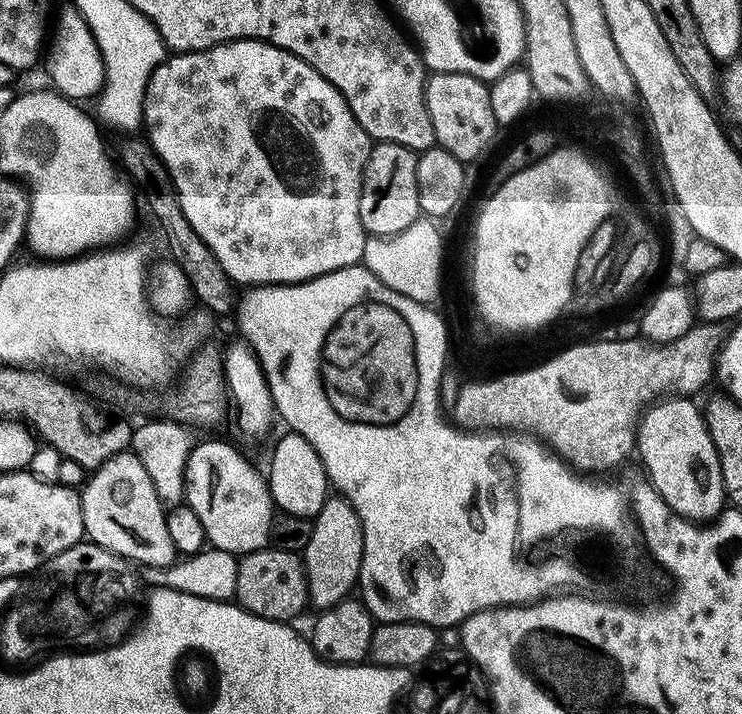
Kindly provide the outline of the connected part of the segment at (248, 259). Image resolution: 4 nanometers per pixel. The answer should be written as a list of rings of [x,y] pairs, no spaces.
[[[230,40],[227,44],[216,44],[213,48],[207,48],[201,52],[181,52],[169,55],[154,69],[151,78],[148,80],[148,85],[144,91],[142,128],[143,131],[148,131],[146,133],[148,143],[151,144],[161,162],[165,164],[165,168],[173,180],[177,190],[178,202],[181,204],[182,214],[186,216],[186,221],[197,231],[198,237],[202,238],[202,241],[213,252],[214,258],[221,264],[222,270],[228,275],[233,285],[301,284],[303,280],[313,280],[316,276],[325,276],[334,270],[342,270],[346,266],[363,261],[366,233],[362,226],[362,218],[360,217],[360,195],[362,194],[362,182],[364,181],[364,168],[368,164],[368,154],[372,151],[373,141],[366,134],[366,130],[362,130],[362,126],[358,126],[358,122],[354,118],[350,106],[344,101],[342,93],[330,82],[326,82],[326,78],[322,78],[322,74],[318,74],[318,70],[314,70],[309,64],[302,62],[302,58],[298,58],[278,46],[268,44],[264,40]]]

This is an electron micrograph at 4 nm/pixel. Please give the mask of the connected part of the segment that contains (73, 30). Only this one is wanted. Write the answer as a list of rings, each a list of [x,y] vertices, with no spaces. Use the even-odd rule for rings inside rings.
[[[65,5],[58,16],[54,34],[50,36],[44,59],[53,89],[73,102],[95,99],[104,88],[105,64],[89,24],[79,10]],[[49,47],[49,48],[48,48]],[[48,52],[48,54],[47,54]]]

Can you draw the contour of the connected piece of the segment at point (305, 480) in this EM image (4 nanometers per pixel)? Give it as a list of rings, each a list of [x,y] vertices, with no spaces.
[[[289,431],[276,444],[272,452],[272,461],[266,467],[268,489],[273,505],[286,516],[316,517],[330,495],[330,481],[318,458],[318,450],[306,442],[297,432]]]

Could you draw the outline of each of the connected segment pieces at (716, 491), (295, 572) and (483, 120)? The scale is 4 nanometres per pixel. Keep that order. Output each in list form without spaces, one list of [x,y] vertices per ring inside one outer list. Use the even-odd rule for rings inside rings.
[[[673,396],[671,398],[661,398],[651,405],[645,411],[644,415],[640,417],[640,426],[636,430],[636,446],[635,451],[640,452],[640,460],[644,463],[644,468],[647,479],[654,486],[654,490],[662,497],[666,502],[666,506],[670,511],[675,512],[678,516],[683,516],[685,520],[691,520],[693,522],[711,522],[715,520],[718,515],[726,507],[726,497],[724,495],[724,483],[722,482],[722,466],[720,465],[720,456],[716,453],[716,443],[712,441],[712,435],[708,433],[708,424],[704,420],[704,414],[701,405],[696,405],[697,401],[692,398],[685,398],[682,396]]]
[[[275,546],[247,552],[238,559],[238,586],[234,600],[241,608],[258,618],[292,622],[303,608],[309,607],[303,559],[297,553]]]
[[[433,72],[424,86],[424,101],[434,126],[436,144],[454,154],[454,158],[465,162],[476,160],[495,138],[498,125],[490,106],[489,85],[485,81],[466,74]]]

